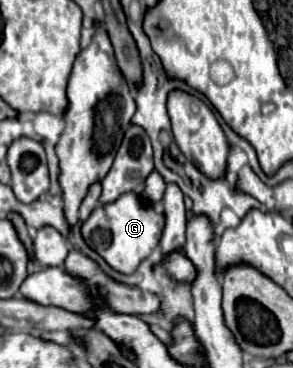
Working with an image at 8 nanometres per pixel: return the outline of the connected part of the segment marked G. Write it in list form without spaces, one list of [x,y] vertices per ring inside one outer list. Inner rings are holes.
[[[127,192],[109,204],[99,204],[83,222],[81,234],[85,242],[117,272],[131,274],[159,244],[165,228],[165,214],[157,212],[153,204],[145,202],[141,194]]]

